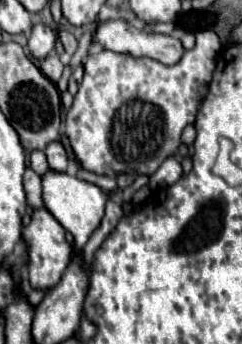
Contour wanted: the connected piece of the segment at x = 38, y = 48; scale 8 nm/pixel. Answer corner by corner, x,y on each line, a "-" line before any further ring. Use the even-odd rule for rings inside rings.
37,22
33,26
33,32
31,32
31,38
29,38
29,44
27,44
29,54
35,60
43,60
45,56
49,56
53,52
53,46
55,46
55,34
53,34
51,26

